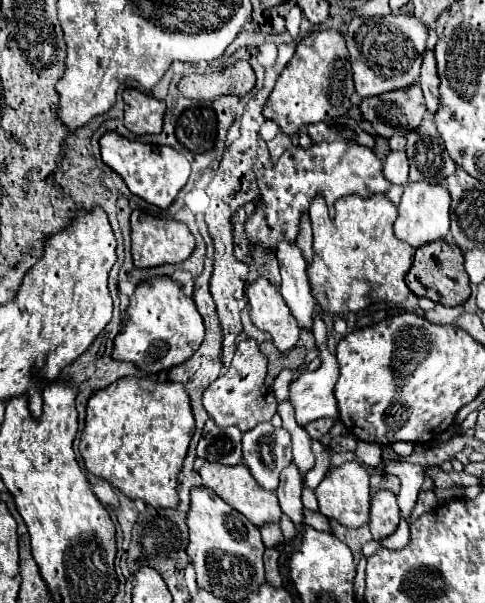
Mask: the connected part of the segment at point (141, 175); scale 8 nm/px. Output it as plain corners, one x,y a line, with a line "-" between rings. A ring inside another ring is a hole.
106,132
100,138
100,148
102,148
102,160
116,174
122,176
128,190
160,208
168,208
174,202
178,190
186,184
186,180
190,176
190,162
178,150
174,150
170,146
130,142
116,132

